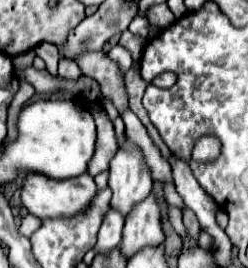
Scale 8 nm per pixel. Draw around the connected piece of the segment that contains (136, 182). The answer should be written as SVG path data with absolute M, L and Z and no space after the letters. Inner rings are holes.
M129 137L119 143L109 173L109 187L113 191L111 205L119 207L123 215L127 215L135 203L151 193L151 169L143 157L143 149L137 143L129 141Z

